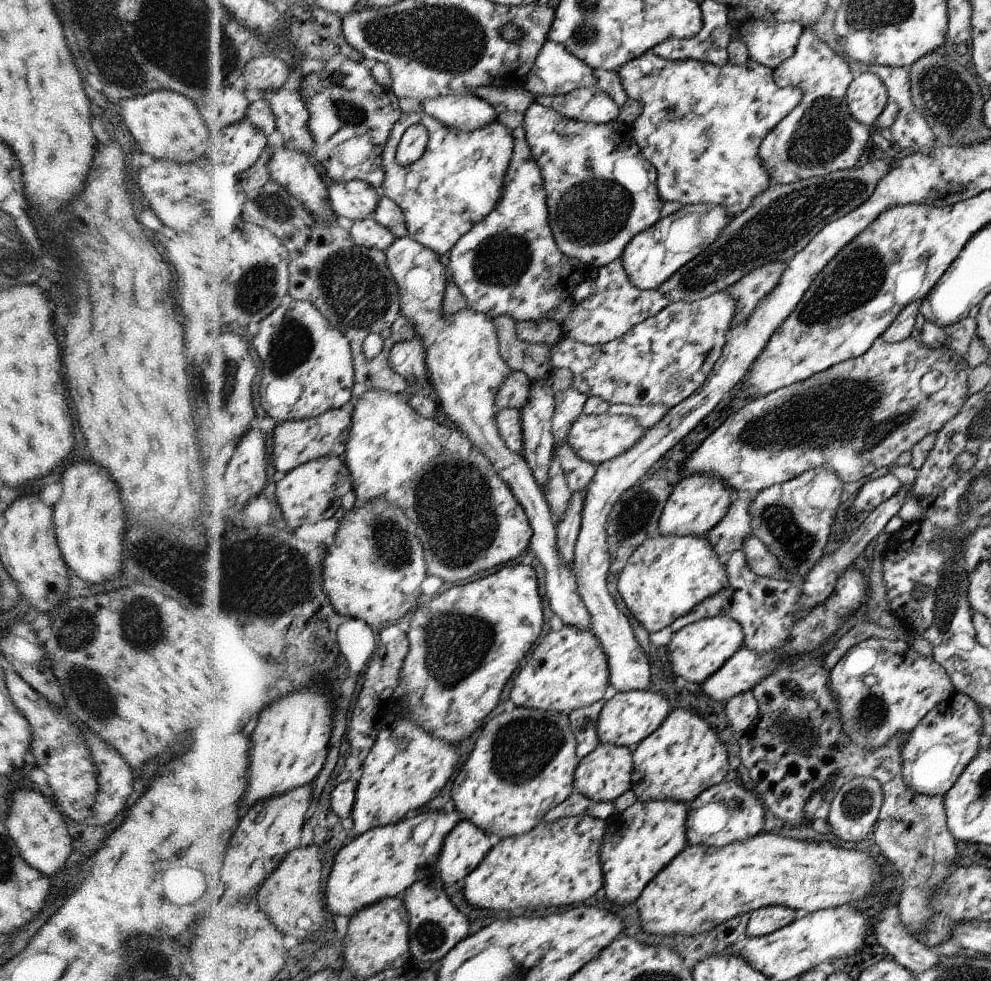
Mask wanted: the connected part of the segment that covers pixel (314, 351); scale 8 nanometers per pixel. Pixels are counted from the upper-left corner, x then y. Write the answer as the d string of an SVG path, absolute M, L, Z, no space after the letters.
M294 299L290 304L286 302L262 321L261 331L252 343L264 365L264 376L259 390L261 405L268 416L278 423L313 419L329 413L332 409L344 409L352 400L357 383L357 370L350 340L313 302L300 299Z

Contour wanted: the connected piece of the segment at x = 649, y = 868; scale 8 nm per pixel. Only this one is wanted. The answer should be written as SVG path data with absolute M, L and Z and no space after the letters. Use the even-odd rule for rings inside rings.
M650 801L636 802L620 814L622 824L618 828L610 826L610 834L606 834L606 844L601 846L600 859L604 868L605 898L616 904L632 904L641 895L644 887L682 850L688 845L688 804L681 802Z

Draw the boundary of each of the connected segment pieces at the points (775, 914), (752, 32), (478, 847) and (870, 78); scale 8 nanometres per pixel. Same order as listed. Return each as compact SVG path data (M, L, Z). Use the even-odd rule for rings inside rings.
M770 905L761 907L749 915L745 934L748 937L763 937L784 928L786 925L792 925L800 913L790 907Z
M757 21L739 28L749 52L749 60L762 63L772 70L793 56L804 32L801 24L792 21Z
M463 819L458 821L458 826L446 838L440 855L443 879L448 884L456 884L468 877L492 848L488 835L480 827Z
M866 70L849 86L847 103L850 114L870 128L884 112L888 95L883 80Z

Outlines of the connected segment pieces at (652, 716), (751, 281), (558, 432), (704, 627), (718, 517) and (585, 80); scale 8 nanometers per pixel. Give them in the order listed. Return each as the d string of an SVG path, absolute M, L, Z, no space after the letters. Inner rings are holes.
M652 691L617 692L600 711L597 733L602 743L616 746L638 746L646 737L654 733L667 720L671 712L669 702L664 695Z
M784 261L769 262L725 289L737 302L737 312L734 313L730 330L737 325L744 325L753 316L758 304L779 286L786 269L787 263Z
M573 386L554 393L556 410L553 413L554 446L558 448L564 441L572 422L583 412L587 396Z
M723 616L700 619L672 633L670 642L666 645L666 663L670 666L672 675L700 684L742 648L744 638L741 626L734 619Z
M689 474L688 477L682 478L669 494L660 515L657 532L665 537L702 537L725 517L734 498L736 492L720 479Z
M552 41L543 46L528 78L529 82L522 88L534 97L563 95L579 88L598 88L594 71L572 56L564 45Z

